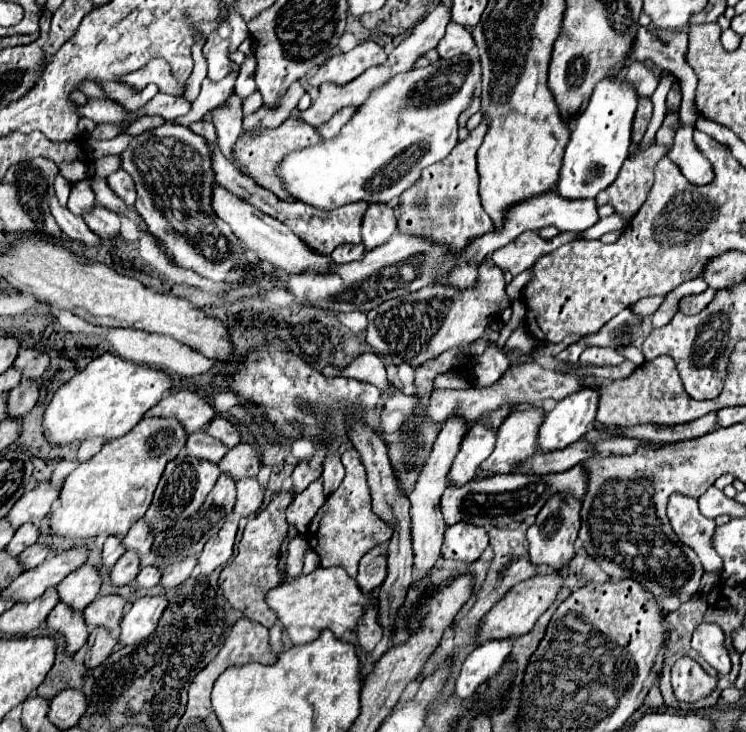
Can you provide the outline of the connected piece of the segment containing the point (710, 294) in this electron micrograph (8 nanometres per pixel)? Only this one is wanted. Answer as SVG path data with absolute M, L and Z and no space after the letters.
M708 287L701 294L685 296L679 301L679 310L685 314L700 312L705 308L705 305L707 306L712 301L715 293L716 289Z

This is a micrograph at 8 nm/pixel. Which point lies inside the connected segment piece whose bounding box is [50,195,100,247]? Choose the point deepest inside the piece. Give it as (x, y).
(72, 225)

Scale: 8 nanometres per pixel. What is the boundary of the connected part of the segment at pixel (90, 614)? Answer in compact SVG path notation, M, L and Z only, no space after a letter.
M106 595L106 597L94 599L94 603L84 609L84 617L86 617L86 623L90 629L106 627L110 633L118 635L120 619L124 615L124 607L126 607L124 597Z

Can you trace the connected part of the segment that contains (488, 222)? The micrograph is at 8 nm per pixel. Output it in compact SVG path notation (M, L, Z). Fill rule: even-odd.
M482 119L482 123L474 131L470 131L470 135L464 141L460 141L442 163L426 167L420 179L400 195L398 231L428 237L446 247L444 259L452 263L452 269L446 275L438 275L434 279L434 283L438 285L450 285L462 290L470 289L478 283L480 263L458 261L458 255L470 245L472 239L494 229L490 215L480 205L478 171L476 171L476 151L484 141L486 131L488 131L488 119Z

